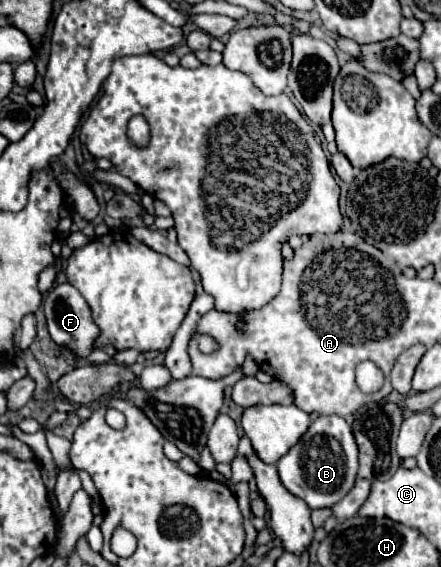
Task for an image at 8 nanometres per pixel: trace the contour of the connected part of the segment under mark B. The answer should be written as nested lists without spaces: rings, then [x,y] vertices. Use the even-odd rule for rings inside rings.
[[[338,415],[318,417],[276,467],[282,485],[288,489],[296,483],[302,489],[302,499],[310,509],[334,507],[354,487],[358,471],[358,447],[354,445],[350,425]]]

